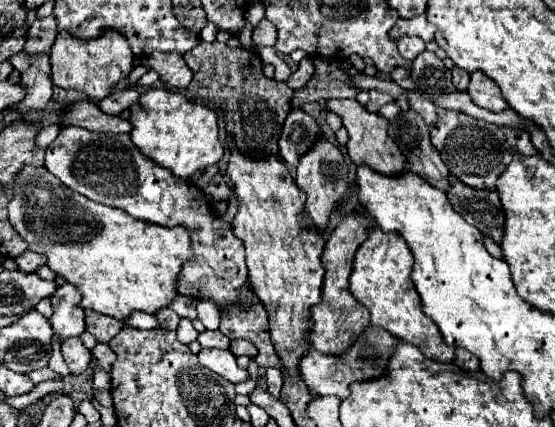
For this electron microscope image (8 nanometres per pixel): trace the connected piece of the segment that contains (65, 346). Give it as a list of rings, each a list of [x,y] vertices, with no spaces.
[[[65,339],[61,343],[61,353],[71,375],[81,375],[89,367],[91,351],[81,343],[81,339]]]

